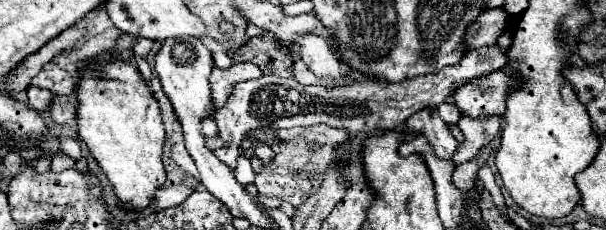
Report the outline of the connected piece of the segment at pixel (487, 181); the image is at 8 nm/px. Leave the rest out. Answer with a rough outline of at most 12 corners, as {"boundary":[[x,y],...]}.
{"boundary":[[482,165],[478,179],[492,195],[494,203],[502,209],[504,197],[496,185],[494,173]]}

